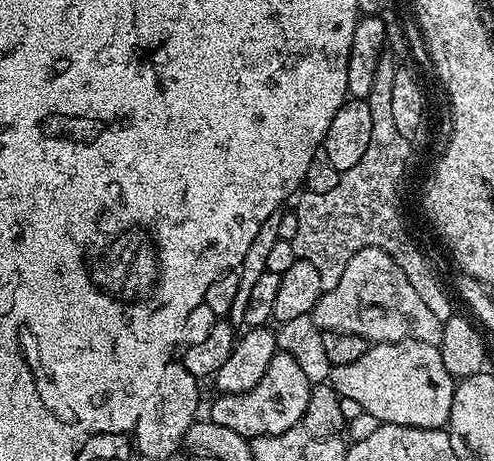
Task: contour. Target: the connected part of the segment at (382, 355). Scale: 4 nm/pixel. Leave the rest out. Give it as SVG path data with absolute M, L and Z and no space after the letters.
M376 342L357 360L331 367L331 387L340 398L357 400L364 414L377 416L379 423L398 426L438 427L446 423L456 379L445 368L438 346L424 342Z

